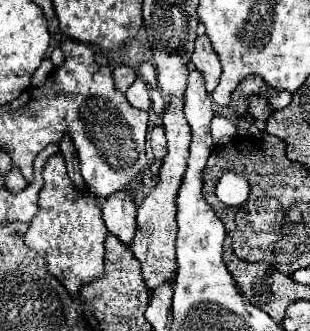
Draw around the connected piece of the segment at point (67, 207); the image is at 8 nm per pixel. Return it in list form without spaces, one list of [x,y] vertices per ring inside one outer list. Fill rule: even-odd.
[[[61,153],[49,157],[43,167],[43,179],[45,183],[39,191],[39,211],[29,223],[25,245],[41,255],[47,261],[49,273],[53,273],[71,295],[75,295],[81,283],[97,279],[103,271],[103,241],[107,237],[107,227],[93,193],[77,191],[69,179]]]

